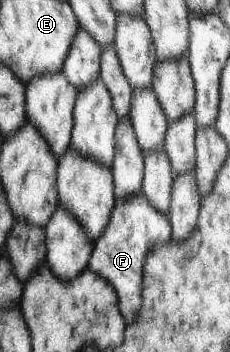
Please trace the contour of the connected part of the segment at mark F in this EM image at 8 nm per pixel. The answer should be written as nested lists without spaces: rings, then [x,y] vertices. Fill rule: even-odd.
[[[139,193],[119,198],[103,235],[92,243],[88,268],[114,285],[118,292],[123,319],[127,326],[137,318],[142,304],[142,282],[147,254],[155,246],[167,246],[173,239],[173,228],[168,215],[155,209],[147,198]]]

